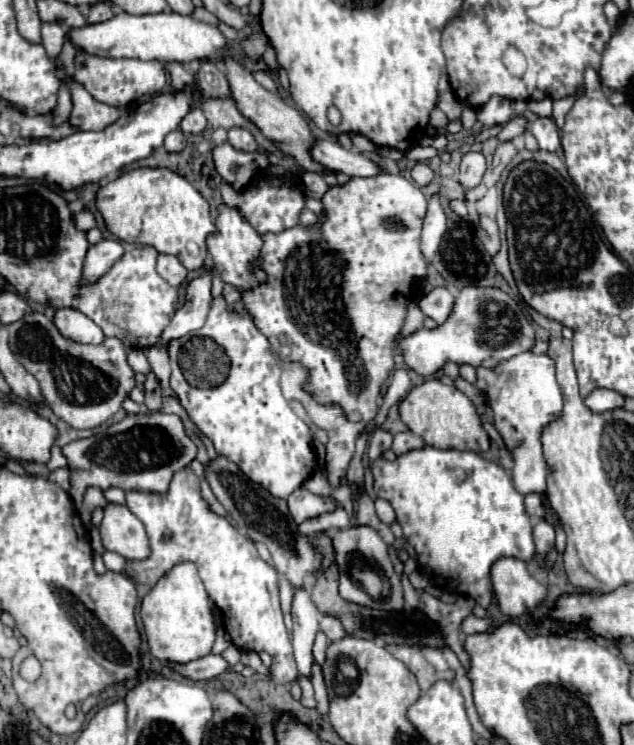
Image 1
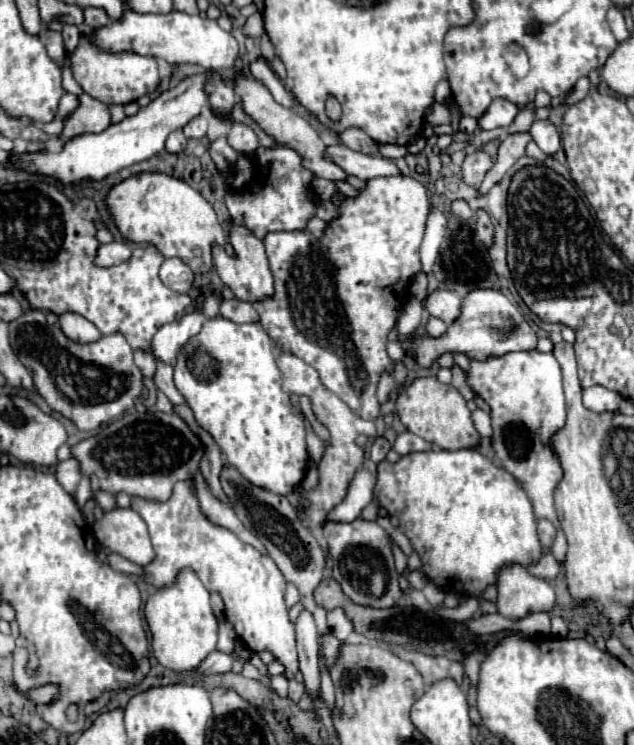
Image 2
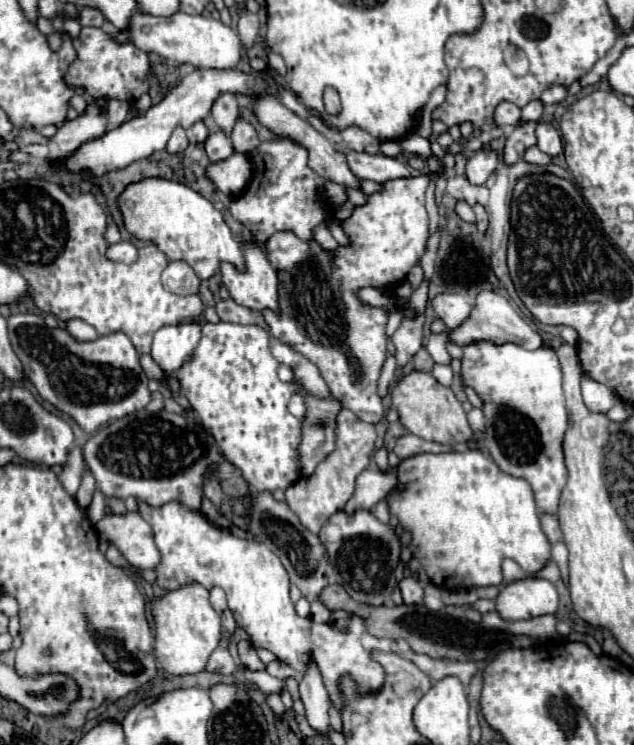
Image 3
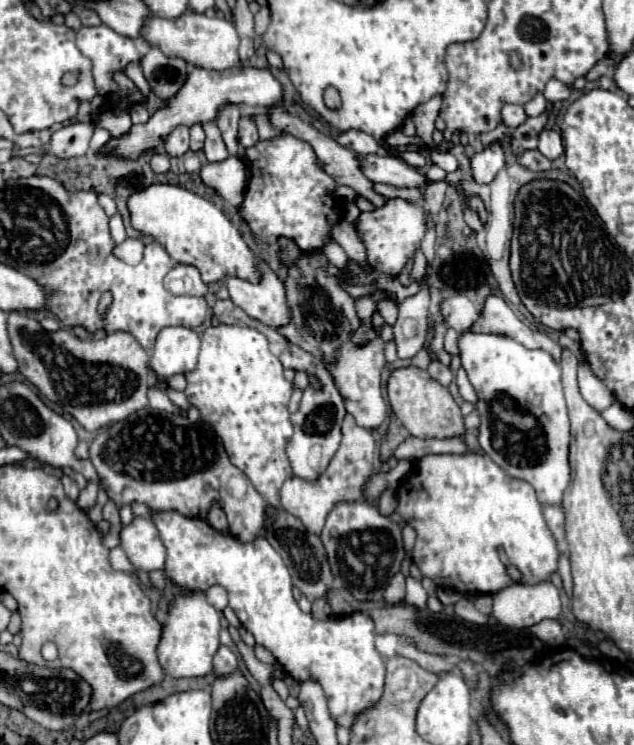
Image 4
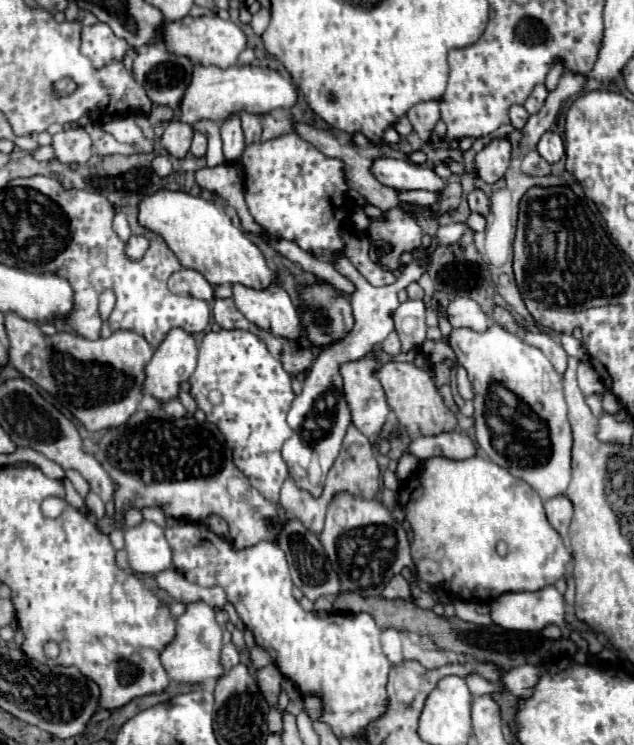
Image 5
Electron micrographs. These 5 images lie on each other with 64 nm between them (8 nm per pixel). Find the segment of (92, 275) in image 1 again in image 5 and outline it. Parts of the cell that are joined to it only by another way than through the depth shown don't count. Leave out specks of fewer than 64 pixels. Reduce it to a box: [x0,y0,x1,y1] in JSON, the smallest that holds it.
[126,236,148,260]

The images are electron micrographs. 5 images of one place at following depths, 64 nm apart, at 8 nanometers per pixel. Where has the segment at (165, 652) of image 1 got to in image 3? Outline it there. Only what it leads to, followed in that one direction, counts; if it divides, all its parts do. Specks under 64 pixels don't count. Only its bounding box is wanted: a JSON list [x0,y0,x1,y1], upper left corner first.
[152,584,220,676]

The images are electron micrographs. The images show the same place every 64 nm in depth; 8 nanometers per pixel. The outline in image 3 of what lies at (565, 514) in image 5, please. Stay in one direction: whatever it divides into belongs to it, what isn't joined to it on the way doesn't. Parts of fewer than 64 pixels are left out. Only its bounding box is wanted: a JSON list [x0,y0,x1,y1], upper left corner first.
[540,514,562,544]

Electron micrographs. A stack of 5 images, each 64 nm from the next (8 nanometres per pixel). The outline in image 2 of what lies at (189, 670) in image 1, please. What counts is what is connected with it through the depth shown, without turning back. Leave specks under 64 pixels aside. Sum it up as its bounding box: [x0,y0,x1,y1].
[196,650,232,676]

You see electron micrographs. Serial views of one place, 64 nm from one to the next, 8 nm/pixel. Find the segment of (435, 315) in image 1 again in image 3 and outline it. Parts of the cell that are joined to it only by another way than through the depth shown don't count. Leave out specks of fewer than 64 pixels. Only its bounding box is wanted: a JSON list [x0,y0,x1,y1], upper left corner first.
[430,294,472,328]

